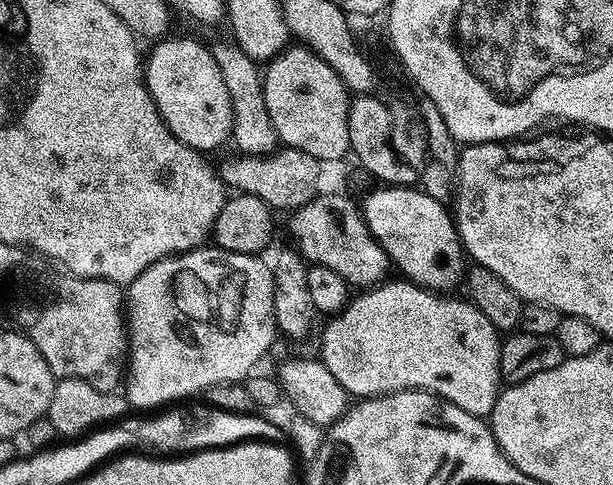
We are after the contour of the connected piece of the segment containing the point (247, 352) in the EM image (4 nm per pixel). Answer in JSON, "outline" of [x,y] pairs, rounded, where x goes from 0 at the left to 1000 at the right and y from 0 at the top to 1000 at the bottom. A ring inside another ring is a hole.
{"outline":[[[323,509],[318,513],[310,513],[307,522],[292,522],[279,530],[269,530],[263,538],[256,538],[246,551],[240,551],[240,559],[233,559],[228,563],[225,571],[222,571],[214,586],[207,590],[207,685],[210,691],[210,742],[207,746],[207,784],[202,788],[201,794],[201,810],[202,816],[207,821],[212,837],[219,845],[222,843],[250,843],[243,847],[256,847],[261,845],[264,839],[276,839],[281,827],[295,827],[300,819],[315,819],[320,810],[333,812],[339,802],[344,798],[351,798],[352,794],[377,794],[382,790],[393,790],[401,784],[414,767],[413,761],[418,757],[419,751],[426,744],[426,734],[431,732],[432,726],[437,724],[439,718],[445,711],[445,701],[455,695],[455,685],[452,678],[450,662],[449,662],[449,604],[450,596],[445,590],[445,557],[436,544],[431,546],[426,540],[427,532],[424,528],[414,526],[411,522],[378,522],[377,518],[370,518],[369,513],[357,513],[352,509]]]}

